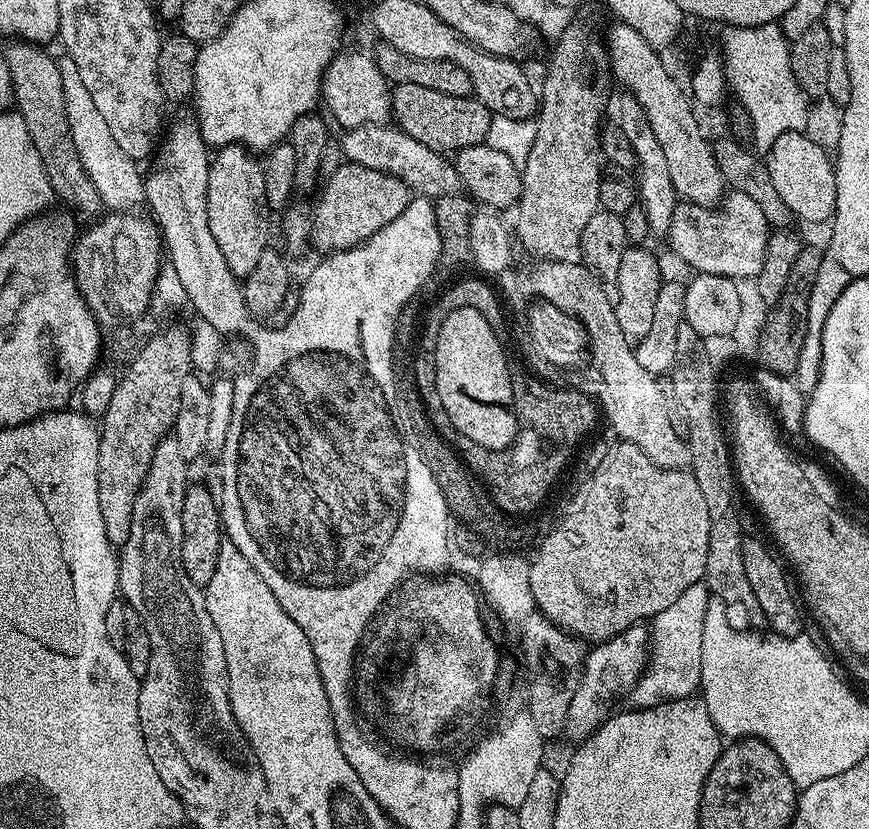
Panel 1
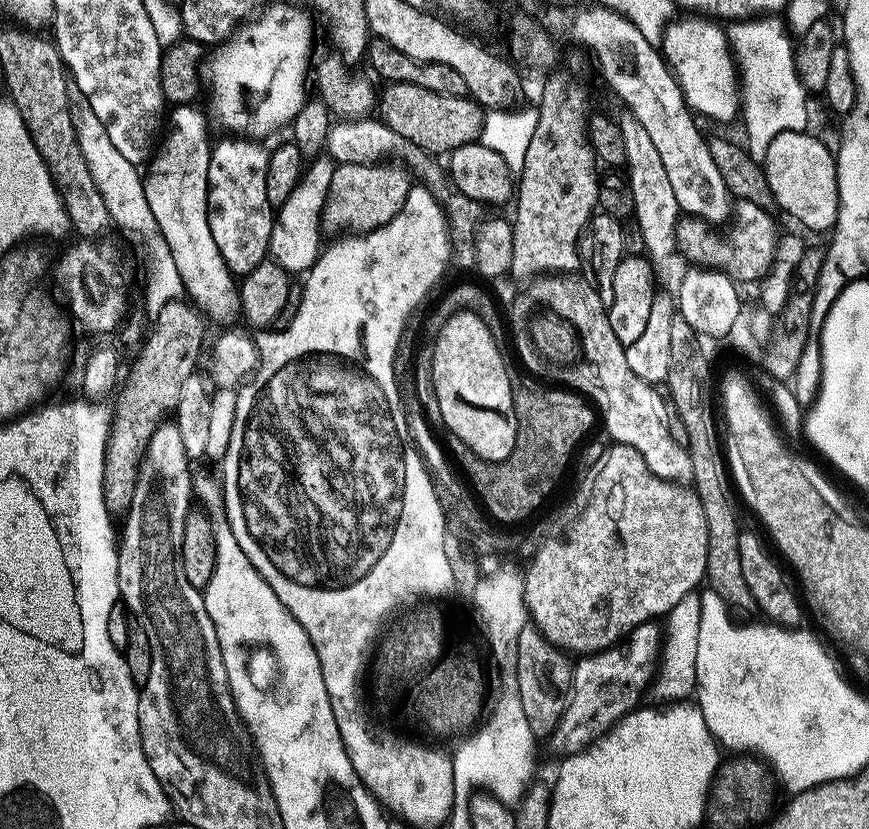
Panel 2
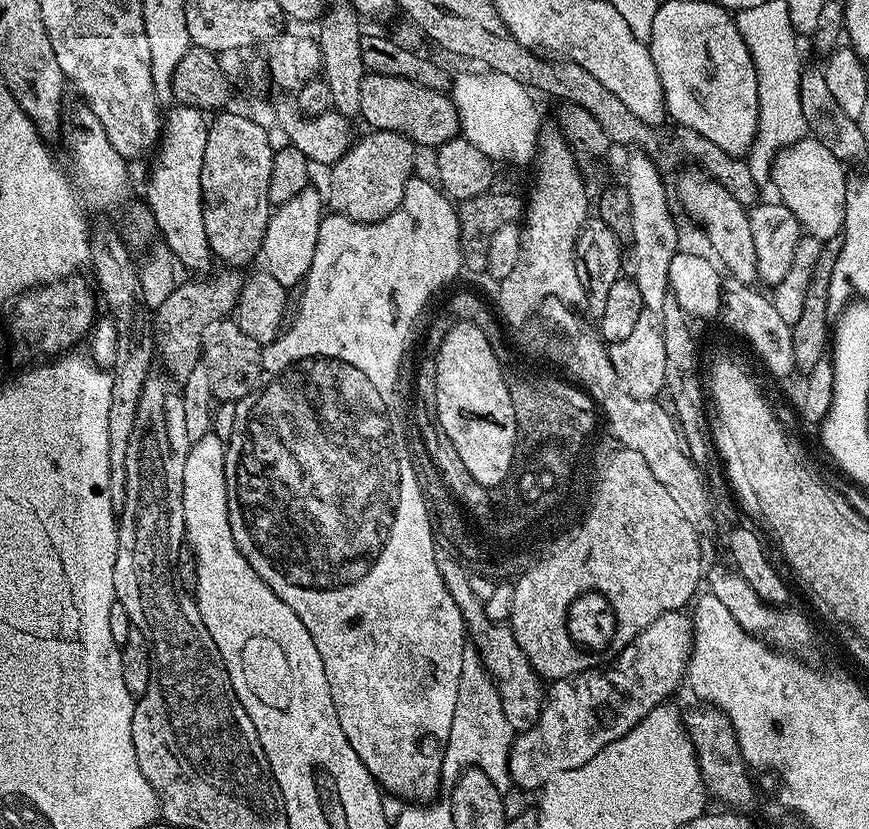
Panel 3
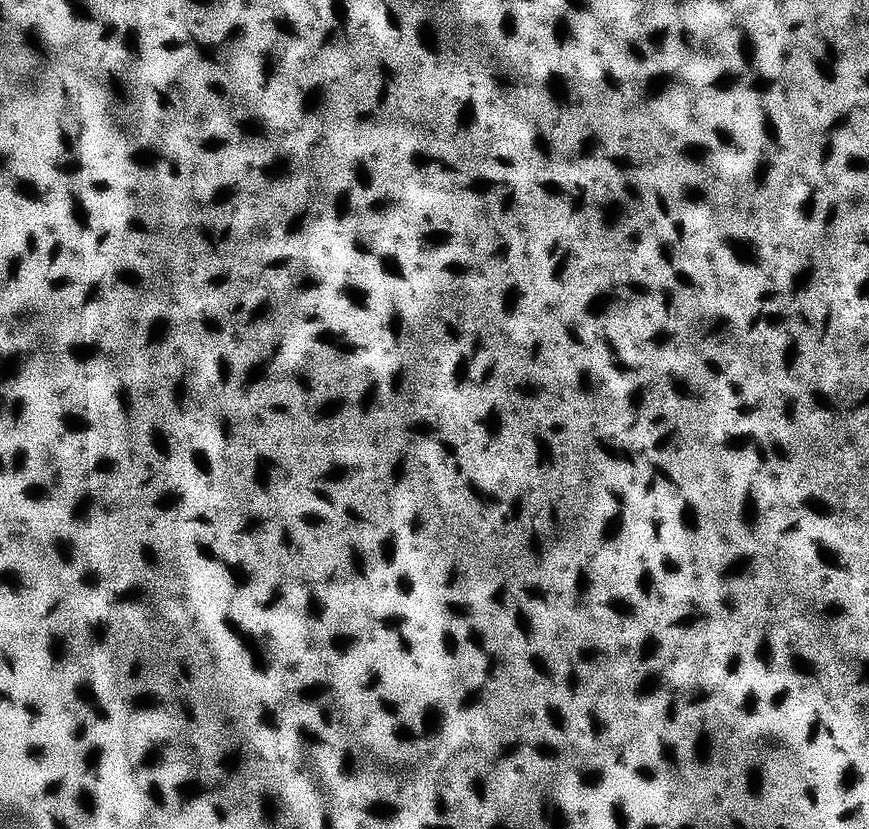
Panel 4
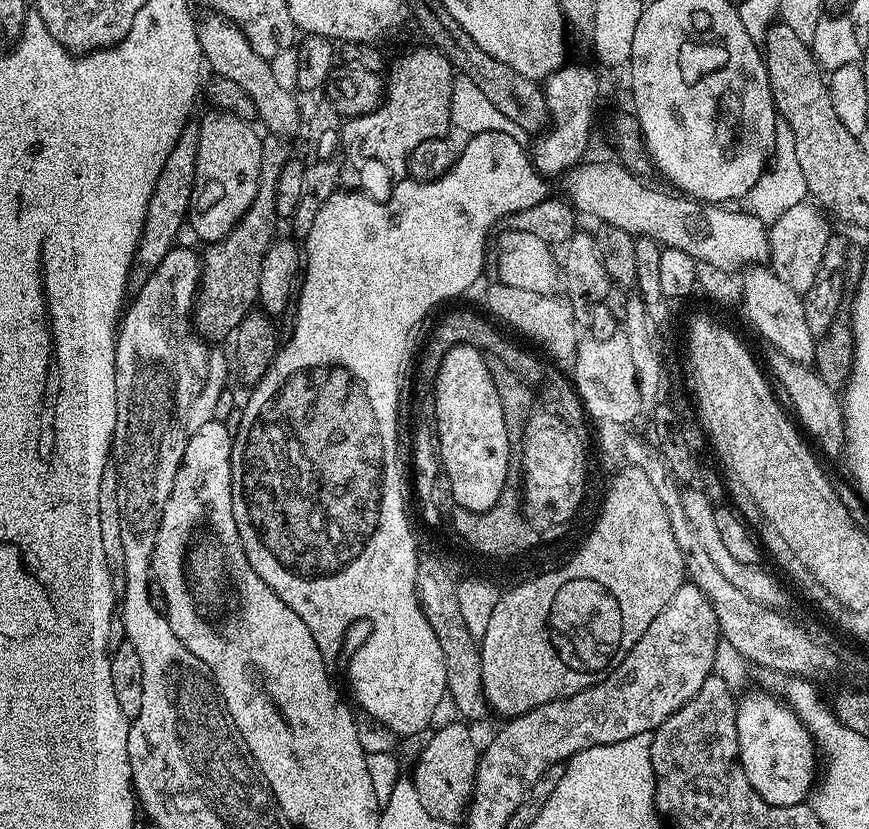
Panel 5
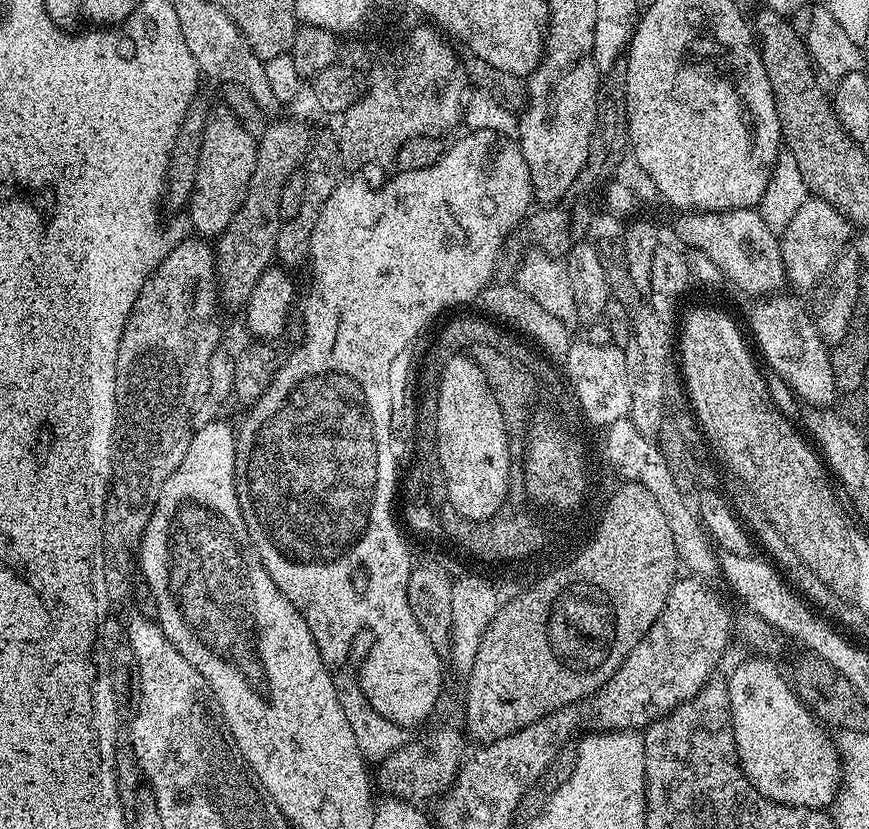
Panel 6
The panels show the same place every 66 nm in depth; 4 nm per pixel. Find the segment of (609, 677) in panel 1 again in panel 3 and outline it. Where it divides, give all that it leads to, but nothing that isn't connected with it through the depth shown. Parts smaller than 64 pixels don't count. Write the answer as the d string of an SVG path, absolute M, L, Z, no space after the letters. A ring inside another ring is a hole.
M684 610L667 612L654 618L654 622L650 622L650 626L646 626L642 634L638 634L638 638L634 638L632 644L626 645L619 656L607 666L591 668L589 672L576 673L571 679L555 681L551 685L550 695L545 699L544 708L536 724L523 729L513 739L507 765L510 780L520 788L543 789L544 784L550 778L554 778L554 774L574 770L590 762L590 758L594 758L598 750L634 730L634 726L638 726L638 722L642 722L642 718L646 718L650 710L665 703L671 697L668 695L685 679L688 657L692 655L694 620L686 613Z

